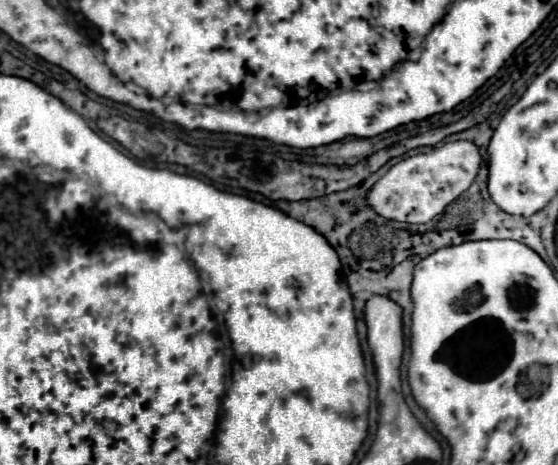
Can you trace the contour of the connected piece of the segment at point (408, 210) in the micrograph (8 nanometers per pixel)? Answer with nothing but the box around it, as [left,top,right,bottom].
[365,140,483,224]

